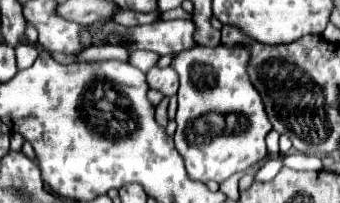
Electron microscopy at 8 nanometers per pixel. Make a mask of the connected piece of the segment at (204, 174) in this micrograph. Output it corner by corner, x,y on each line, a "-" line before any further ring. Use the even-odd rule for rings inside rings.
218,45
218,47
194,47
194,49
186,49
182,53
176,53
170,67
178,73
180,77
180,89
178,89
178,113
176,113
176,123
178,123
178,129
174,133
174,143
176,143
176,149
178,153
184,157
186,161
186,173
190,179
194,181
216,181
216,183
222,183
224,179
228,179
232,173
244,173
248,171
252,165
256,165
260,159
264,159
266,155
266,133
272,129
270,125
270,119
264,111
264,103
260,99
260,93
256,91
256,87
252,85
250,77
248,77
248,67
250,63
250,51
244,47
244,45
-
210,111
216,111
216,113
238,113
238,115
244,115
246,121
248,121
248,127
242,131
242,133
232,133
232,135
218,135
218,137
212,137
208,143
190,143
186,139
186,127
190,121
210,113

